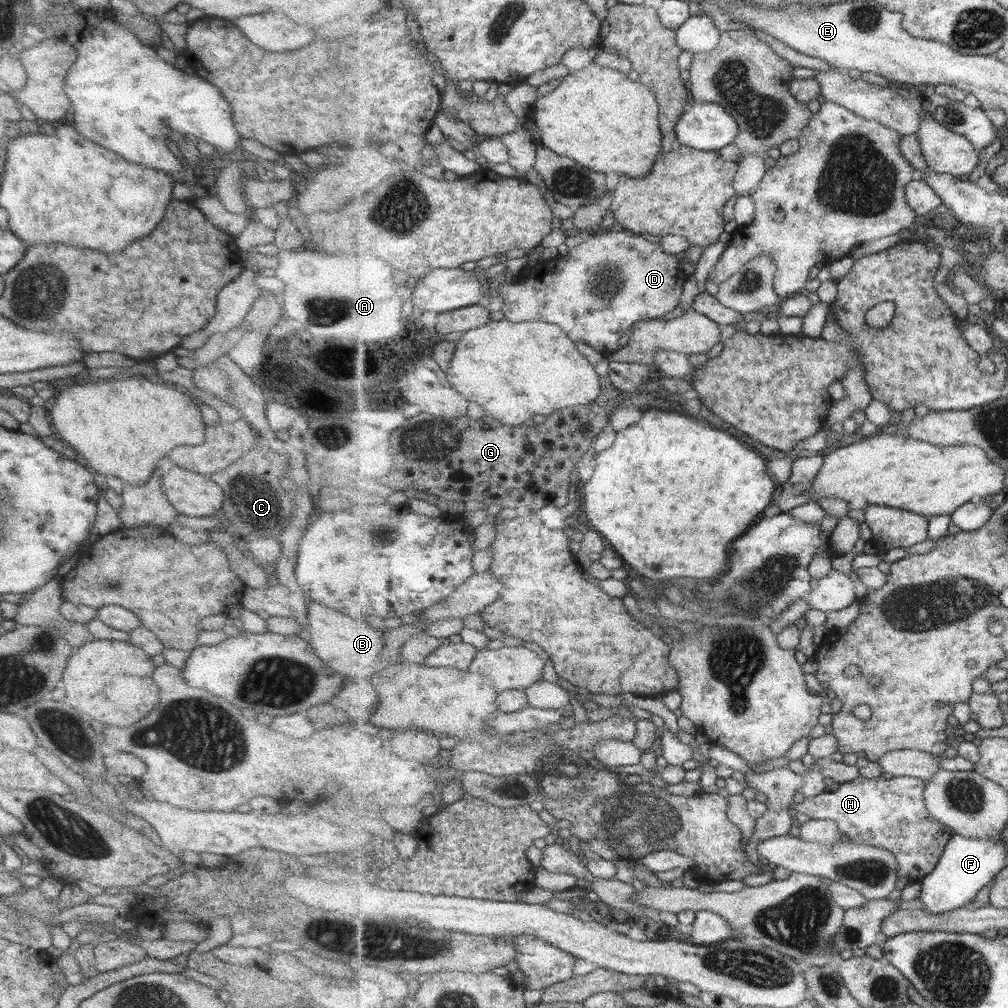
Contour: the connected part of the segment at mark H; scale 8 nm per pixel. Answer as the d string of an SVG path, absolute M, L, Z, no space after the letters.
M859 776L855 780L826 790L819 796L804 798L802 802L794 805L794 812L806 814L810 819L835 821L845 839L853 843L887 849L897 859L899 878L921 882L935 870L947 844L956 835L950 826L935 818L926 807L927 785L928 781L910 776L893 777L889 780L881 776L873 779Z

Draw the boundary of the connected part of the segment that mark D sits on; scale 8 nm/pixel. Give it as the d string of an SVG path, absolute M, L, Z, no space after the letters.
M622 230L586 235L584 242L570 248L567 255L539 261L533 267L525 266L516 275L500 277L494 286L495 293L503 297L502 313L505 319L559 325L573 342L585 342L608 357L620 349L621 336L636 322L661 318L679 306L687 277L688 274L681 269L681 259L668 253L661 242Z

